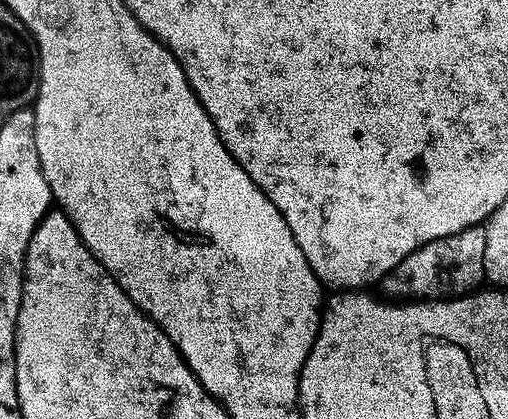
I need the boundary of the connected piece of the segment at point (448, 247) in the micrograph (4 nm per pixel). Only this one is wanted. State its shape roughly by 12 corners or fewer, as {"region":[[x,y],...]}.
{"region":[[485,224],[436,239],[380,282],[390,299],[464,297],[486,281]]}

